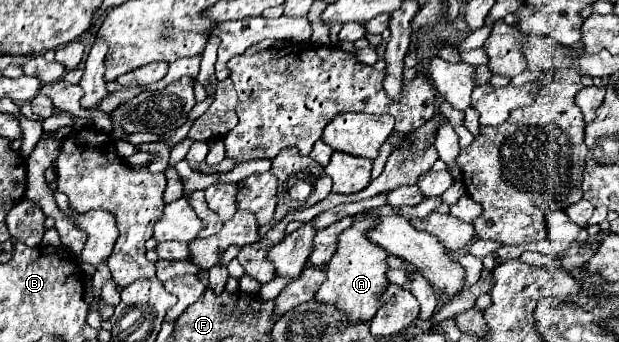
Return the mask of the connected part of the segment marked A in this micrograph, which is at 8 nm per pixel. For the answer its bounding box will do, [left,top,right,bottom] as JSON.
[316,219,388,321]

